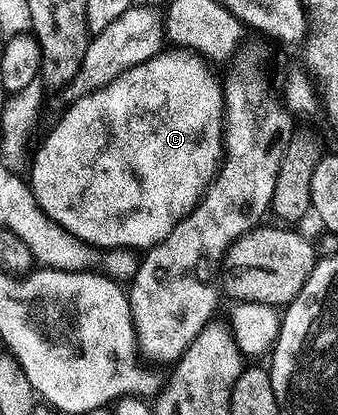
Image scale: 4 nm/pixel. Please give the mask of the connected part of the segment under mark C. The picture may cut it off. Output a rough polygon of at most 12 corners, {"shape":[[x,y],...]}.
{"shape":[[210,63],[70,101],[27,183],[96,248],[159,244],[223,161]]}

